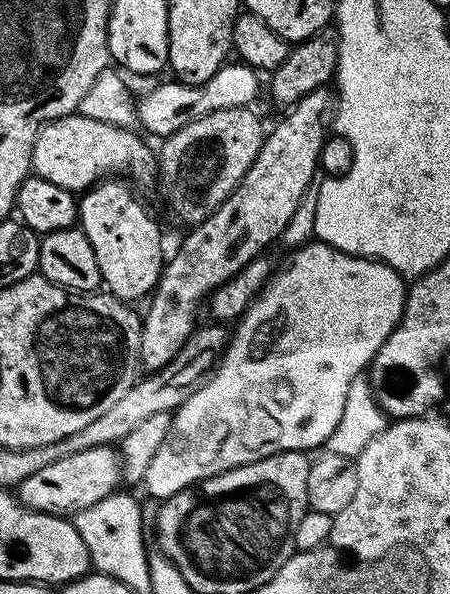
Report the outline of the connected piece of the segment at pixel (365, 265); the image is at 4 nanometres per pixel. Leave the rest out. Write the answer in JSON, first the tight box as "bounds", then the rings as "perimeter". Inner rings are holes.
{"bounds":[144,241,408,501],"perimeter":[[[321,241],[313,242],[304,244],[279,271],[277,268],[271,274],[262,292],[248,305],[242,318],[237,320],[235,327],[238,328],[232,331],[229,336],[226,351],[222,354],[222,359],[218,362],[217,367],[214,368],[213,375],[178,406],[176,414],[171,418],[168,433],[164,437],[164,441],[160,441],[160,449],[156,453],[156,457],[152,457],[152,465],[148,465],[146,470],[144,487],[147,487],[155,495],[155,500],[161,501],[172,497],[185,487],[199,483],[202,479],[219,475],[233,467],[255,463],[264,457],[275,455],[277,451],[309,452],[310,447],[321,448],[326,439],[332,437],[332,433],[344,413],[348,385],[352,385],[352,381],[359,378],[369,368],[380,345],[384,345],[386,338],[402,320],[402,310],[406,308],[408,287],[403,276],[399,275],[397,271],[393,271],[387,263],[379,263],[376,259],[364,259],[361,255],[349,255]]]}

